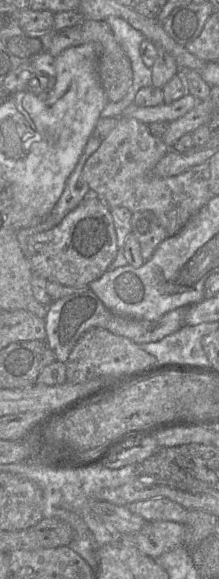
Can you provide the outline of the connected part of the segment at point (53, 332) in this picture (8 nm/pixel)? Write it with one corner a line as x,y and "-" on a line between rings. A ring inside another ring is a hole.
88,289
81,293
53,300
50,303
45,317
46,343
53,351
56,360
65,363
76,342
91,328
106,329
115,335
126,337
141,345
140,337
147,332
151,323
153,322
122,317
111,312
96,294

